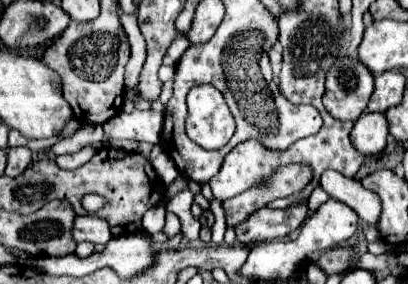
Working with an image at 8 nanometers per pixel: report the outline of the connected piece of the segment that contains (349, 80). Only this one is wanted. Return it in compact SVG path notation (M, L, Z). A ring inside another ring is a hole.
M338 56L336 64L326 72L324 106L338 120L356 120L370 100L374 76L358 58Z

